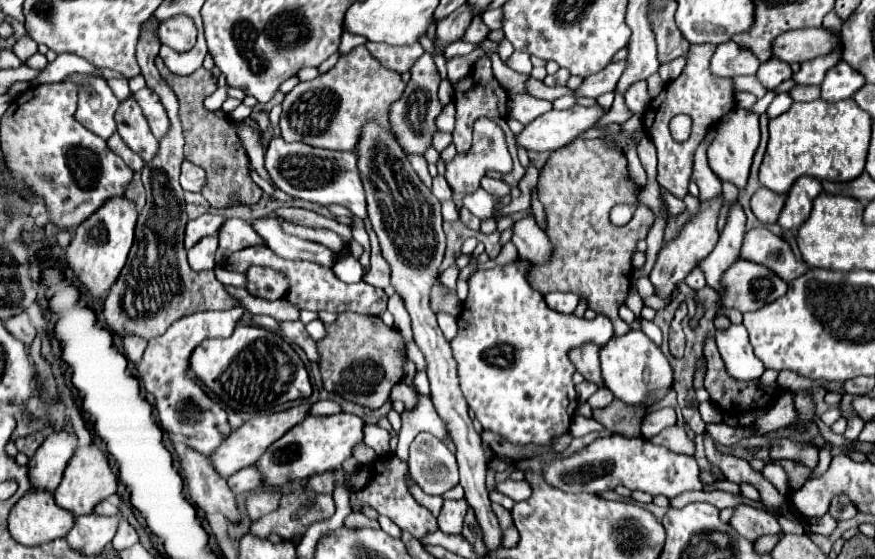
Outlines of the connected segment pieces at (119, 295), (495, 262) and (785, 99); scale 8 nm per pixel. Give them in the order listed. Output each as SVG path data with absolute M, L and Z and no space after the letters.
M153 15L153 21L141 29L141 37L137 43L137 61L141 67L141 73L147 81L147 87L153 89L163 107L167 109L167 115L171 119L169 133L159 141L159 153L149 165L143 167L143 185L147 191L147 205L139 213L137 227L135 227L135 241L129 251L125 269L121 271L121 277L113 283L113 289L109 289L103 315L107 319L107 325L111 331L119 333L121 337L127 333L135 333L143 339L159 337L167 331L167 327L189 313L195 311L223 311L237 305L233 297L223 289L223 285L217 281L213 271L193 271L187 263L187 249L183 245L183 233L187 225L187 211L185 211L185 199L183 189L179 185L179 169L185 159L183 153L183 129L177 117L177 97L169 89L169 85L161 79L155 67L155 57L159 55L161 41L157 41L157 33L153 33L153 25L157 25L157 19Z
M507 243L495 259L489 259L489 261L483 265L483 269L503 267L503 265L509 265L509 263L515 263L515 245L513 245L513 243Z
M779 93L779 95L773 99L773 103L769 105L767 115L769 115L769 117L777 117L777 115L785 113L785 111L787 111L791 105L793 105L791 95L789 95L789 93Z

